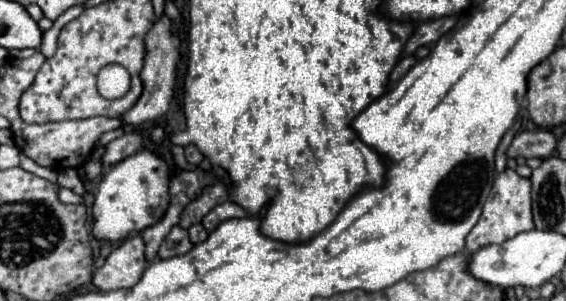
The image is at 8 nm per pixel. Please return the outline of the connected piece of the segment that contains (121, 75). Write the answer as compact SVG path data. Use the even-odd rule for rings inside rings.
M108 64L98 72L98 90L104 98L120 98L130 88L130 74L120 64Z

